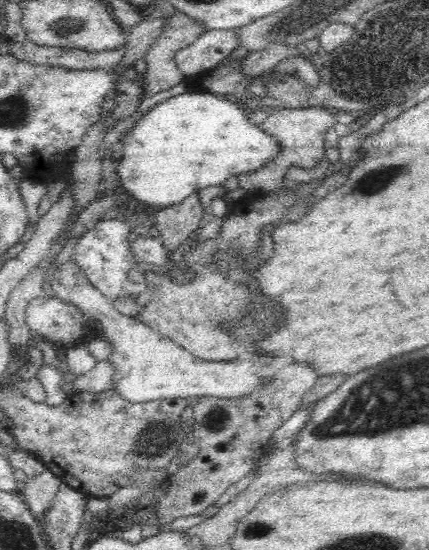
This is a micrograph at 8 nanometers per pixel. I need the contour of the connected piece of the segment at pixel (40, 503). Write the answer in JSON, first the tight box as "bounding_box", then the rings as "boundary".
{"bounding_box":[19,468,63,526],"boundary":[[[45,468],[37,474],[28,474],[28,478],[23,482],[19,492],[25,502],[30,506],[37,521],[43,526],[44,513],[50,509],[54,503],[58,487],[63,481]]]}

